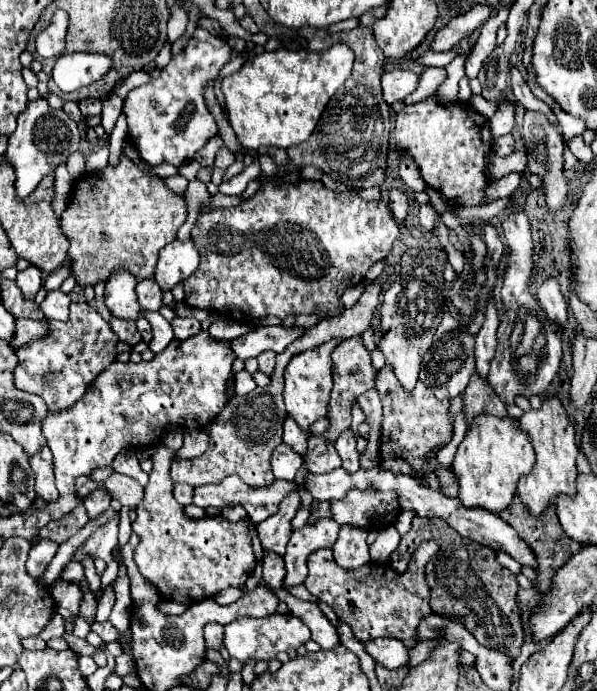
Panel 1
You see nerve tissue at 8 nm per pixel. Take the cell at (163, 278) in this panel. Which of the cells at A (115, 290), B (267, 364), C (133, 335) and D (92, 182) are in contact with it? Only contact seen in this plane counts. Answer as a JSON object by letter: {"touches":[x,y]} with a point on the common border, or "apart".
{"A":"apart","B":"apart","C":"apart","D":{"touches":[158,254]}}

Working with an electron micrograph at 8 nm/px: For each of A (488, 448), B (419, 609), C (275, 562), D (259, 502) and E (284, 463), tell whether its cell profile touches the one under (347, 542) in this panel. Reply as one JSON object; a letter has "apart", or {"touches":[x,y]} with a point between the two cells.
{"A":"apart","B":{"touches":[340,565]},"C":"apart","D":"apart","E":"apart"}

